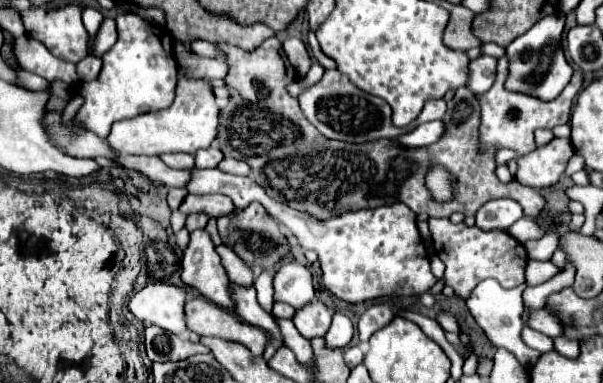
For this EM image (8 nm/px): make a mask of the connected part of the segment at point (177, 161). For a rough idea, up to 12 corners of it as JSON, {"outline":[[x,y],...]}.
{"outline":[[163,153],[159,159],[171,169],[191,169],[189,153]]}

